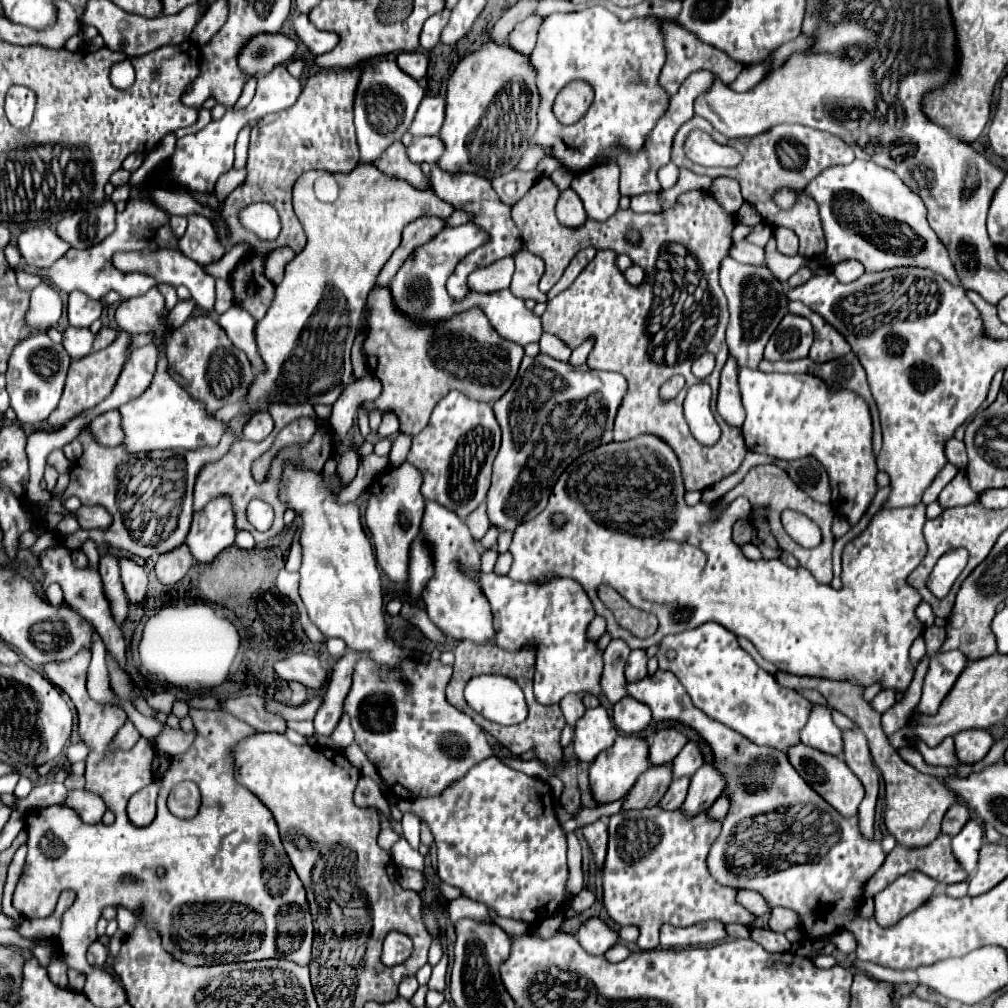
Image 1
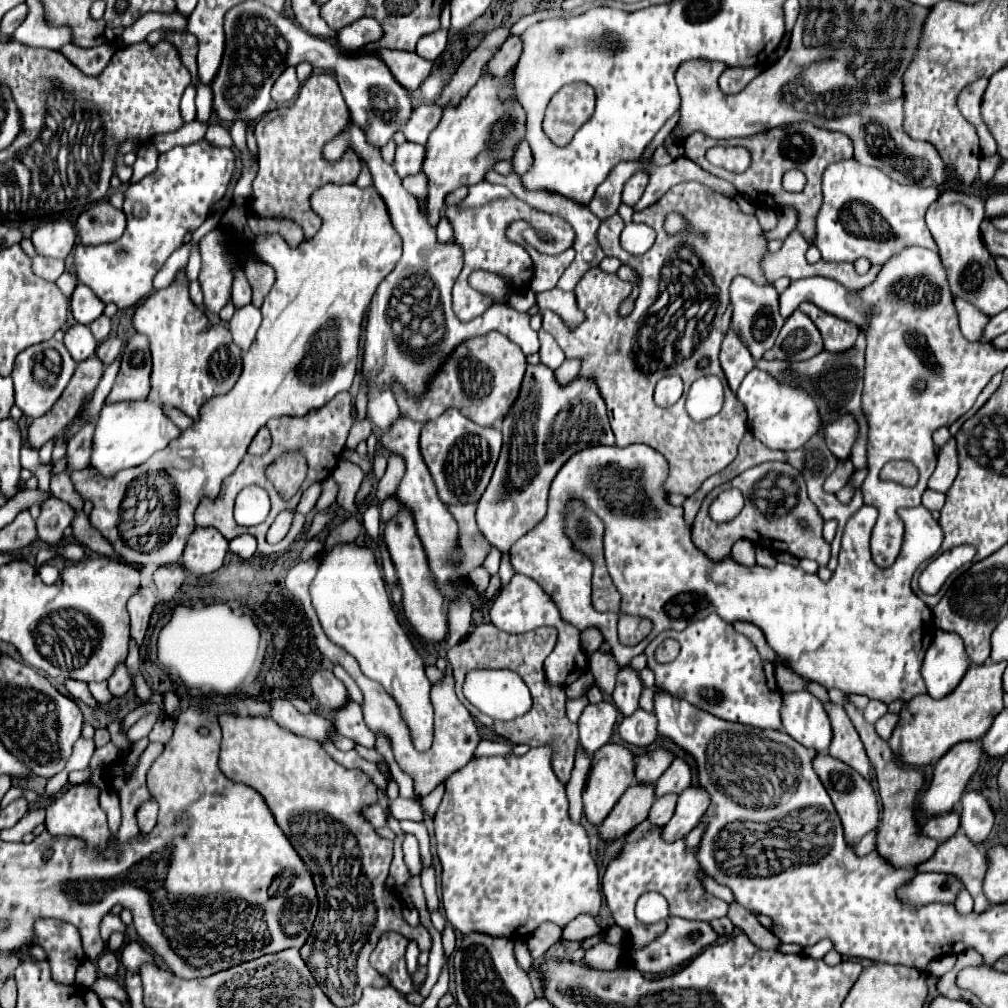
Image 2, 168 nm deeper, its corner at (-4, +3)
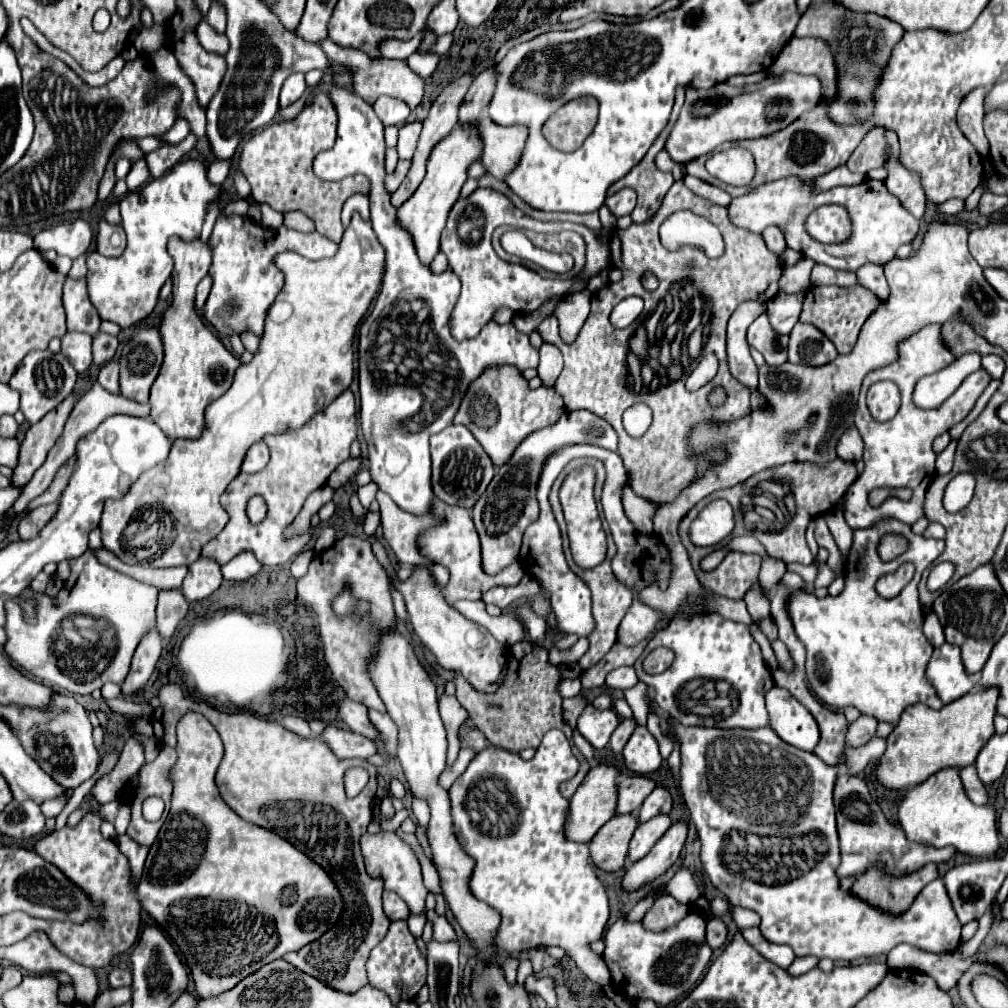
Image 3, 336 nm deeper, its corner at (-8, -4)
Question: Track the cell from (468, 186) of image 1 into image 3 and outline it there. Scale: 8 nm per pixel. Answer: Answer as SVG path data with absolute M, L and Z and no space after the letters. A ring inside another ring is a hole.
M477 188L471 196L459 198L447 218L447 226L441 234L441 252L449 260L449 270L455 272L461 280L461 296L451 312L449 318L449 330L455 340L467 340L481 332L481 328L493 318L493 312L501 306L511 308L515 314L531 314L541 304L549 302L553 296L565 298L569 294L577 294L585 288L587 280L605 270L611 264L611 252L609 252L609 232L591 232L591 228L585 228L581 224L571 222L539 222L531 216L523 214L519 208L507 200L497 190L491 188ZM497 226L513 226L513 228L531 228L539 232L559 232L559 230L573 230L579 232L587 242L587 264L581 270L577 278L569 280L543 280L537 276L537 272L527 270L519 264L507 264L503 262L493 246L491 246L491 234Z

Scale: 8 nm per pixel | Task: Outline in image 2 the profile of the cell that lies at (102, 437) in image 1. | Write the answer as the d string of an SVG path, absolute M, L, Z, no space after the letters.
M95 421L87 423L69 443L67 443L67 459L69 469L83 469L87 461L91 461L91 437L95 431Z

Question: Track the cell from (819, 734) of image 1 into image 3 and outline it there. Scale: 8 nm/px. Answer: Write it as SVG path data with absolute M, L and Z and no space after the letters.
M773 686L765 694L771 730L787 744L811 752L819 742L819 728L811 712L803 708L785 688Z

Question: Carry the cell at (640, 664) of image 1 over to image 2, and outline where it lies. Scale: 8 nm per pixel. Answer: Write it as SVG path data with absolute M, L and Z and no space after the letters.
M621 667L617 675L617 685L615 685L615 697L613 703L623 715L631 715L639 707L639 695L643 691L643 681L639 677L639 671L627 667Z

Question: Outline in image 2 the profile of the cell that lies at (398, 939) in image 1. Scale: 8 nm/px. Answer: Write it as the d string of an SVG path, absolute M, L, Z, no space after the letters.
M389 931L379 939L375 951L371 953L371 965L381 975L389 977L391 985L405 995L417 991L415 983L411 981L411 977L405 969L405 949L407 949L407 945L409 945L409 941L403 935Z

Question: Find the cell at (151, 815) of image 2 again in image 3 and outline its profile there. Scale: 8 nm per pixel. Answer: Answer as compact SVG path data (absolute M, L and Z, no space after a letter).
M127 834L117 836L117 846L119 846L119 848L121 848L121 852L129 858L129 862L131 862L131 870L133 870L133 874L135 874L133 878L135 878L135 880L139 880L149 848L139 846L139 844L137 844L135 840L131 840Z

